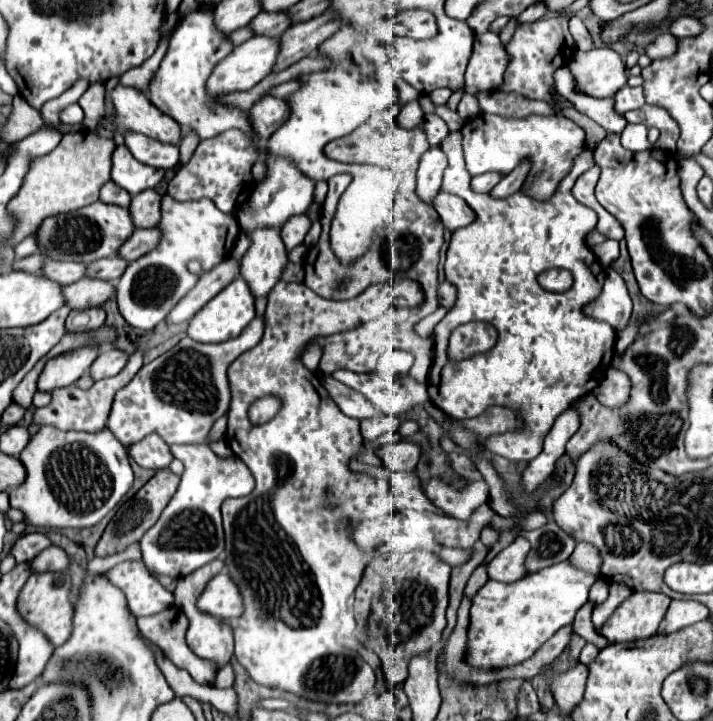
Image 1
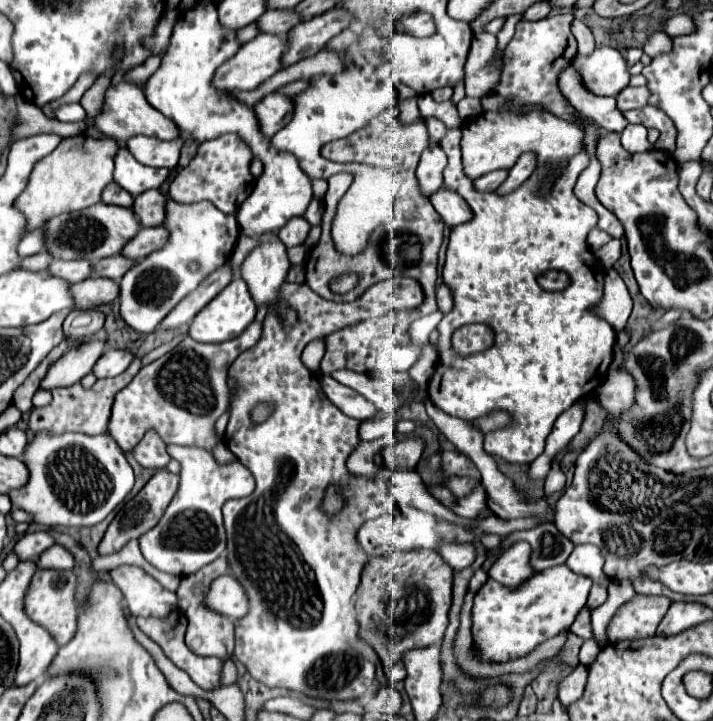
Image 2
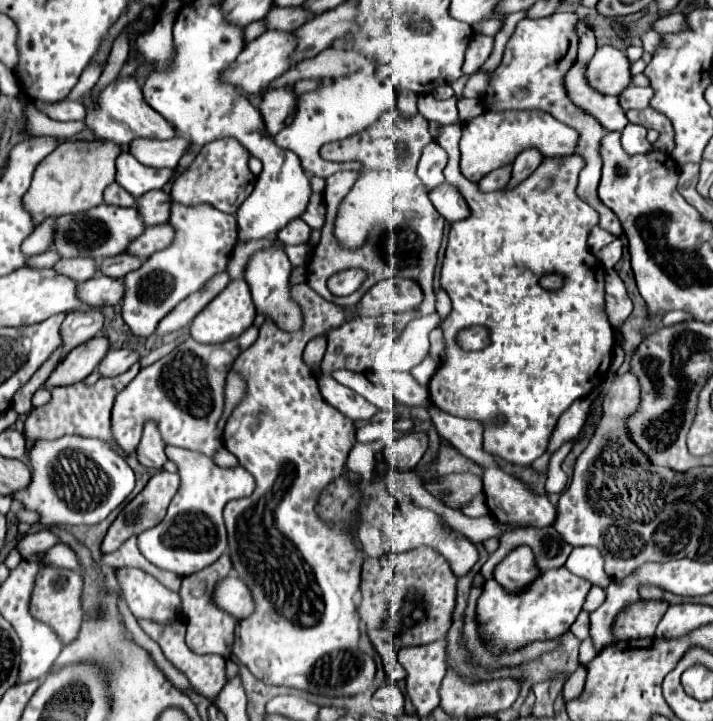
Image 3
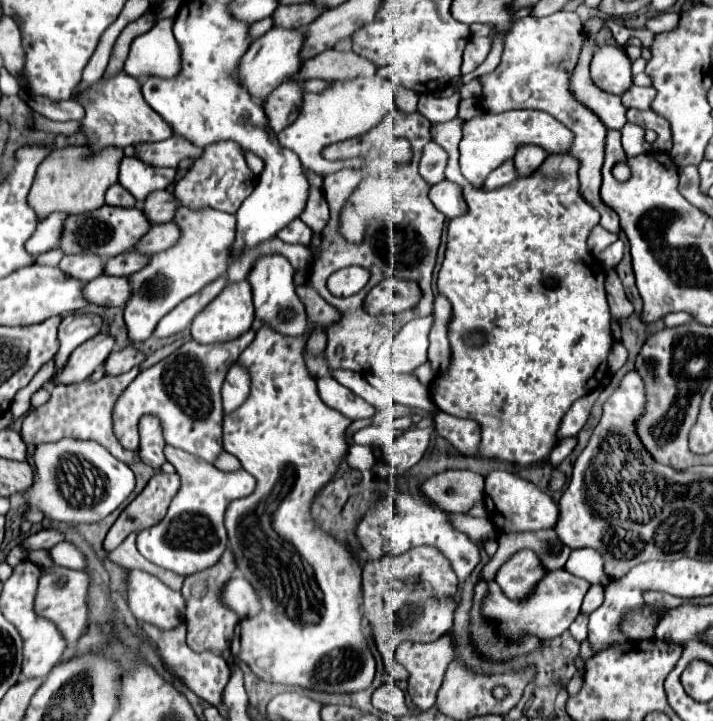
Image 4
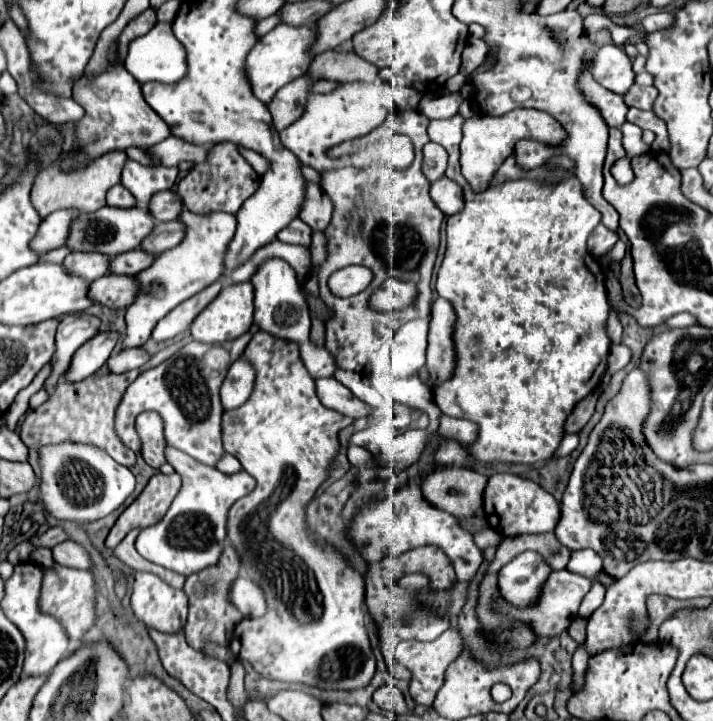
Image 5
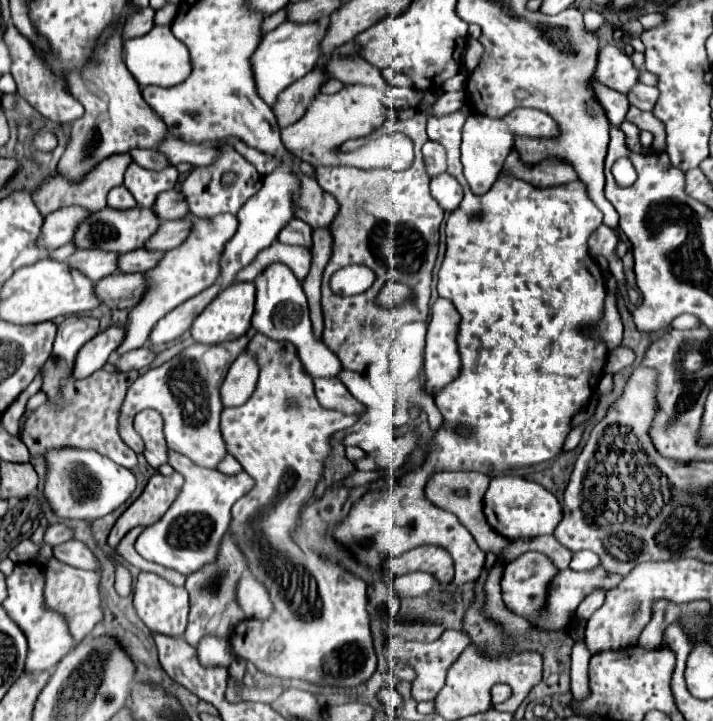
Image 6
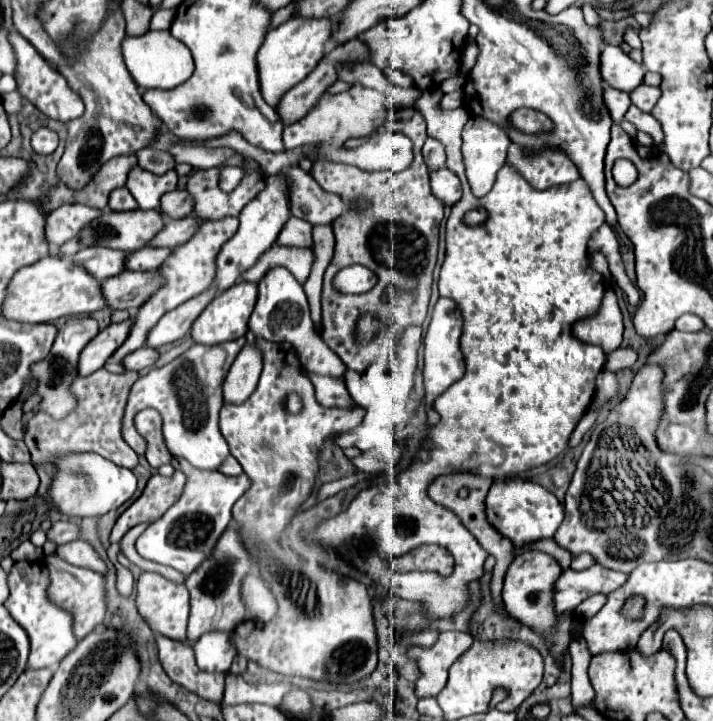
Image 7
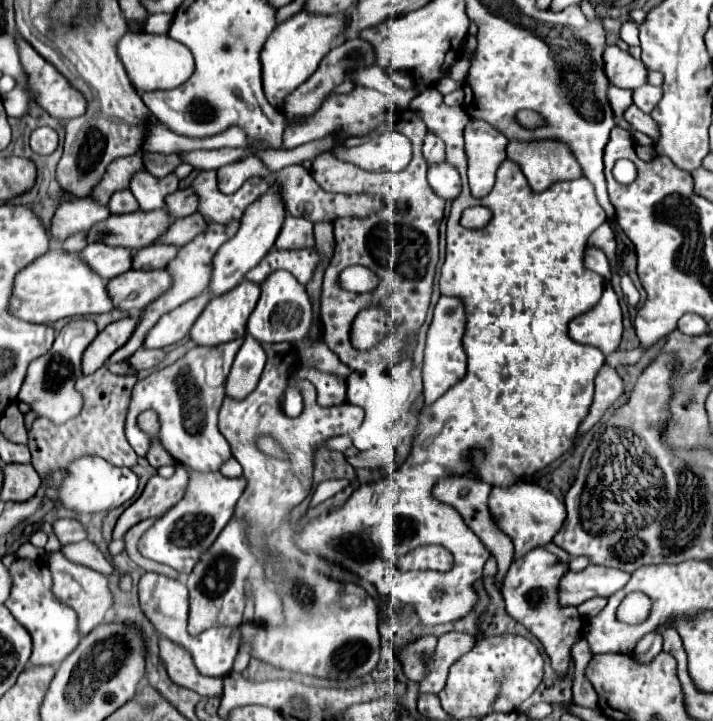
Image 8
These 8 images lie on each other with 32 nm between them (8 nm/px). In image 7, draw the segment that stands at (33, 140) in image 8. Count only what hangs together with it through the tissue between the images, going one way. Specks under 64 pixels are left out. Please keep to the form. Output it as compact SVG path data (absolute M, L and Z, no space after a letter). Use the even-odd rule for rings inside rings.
M38 128L32 134L32 148L38 154L52 154L58 146L58 134L50 128Z

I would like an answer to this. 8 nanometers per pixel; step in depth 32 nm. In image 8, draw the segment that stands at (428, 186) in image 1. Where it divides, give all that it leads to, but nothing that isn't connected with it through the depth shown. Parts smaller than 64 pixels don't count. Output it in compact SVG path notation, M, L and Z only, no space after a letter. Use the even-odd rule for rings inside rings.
M428 132L424 138L424 158L426 162L442 162L444 160L444 142L434 132Z

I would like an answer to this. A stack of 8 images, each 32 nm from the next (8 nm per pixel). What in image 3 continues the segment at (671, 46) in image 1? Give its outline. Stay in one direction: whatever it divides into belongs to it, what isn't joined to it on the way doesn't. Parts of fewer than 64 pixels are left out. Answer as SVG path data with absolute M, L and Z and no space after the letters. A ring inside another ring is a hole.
M650 30L650 32L644 32L644 34L640 36L640 40L642 40L642 46L644 46L644 50L652 54L652 52L656 50L656 46L660 44L660 34Z

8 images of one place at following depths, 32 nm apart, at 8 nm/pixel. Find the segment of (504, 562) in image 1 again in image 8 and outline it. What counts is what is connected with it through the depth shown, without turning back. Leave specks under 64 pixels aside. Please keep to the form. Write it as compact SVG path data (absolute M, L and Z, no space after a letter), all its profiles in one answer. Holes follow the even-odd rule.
M534 548L530 550L524 558L512 562L508 574L504 576L502 584L502 594L506 600L506 612L524 624L542 644L546 654L550 656L552 668L558 678L564 678L568 674L572 660L572 646L584 636L584 620L578 614L574 606L562 606L558 598L558 580L568 572L568 564L564 564L556 554L544 550L544 548Z

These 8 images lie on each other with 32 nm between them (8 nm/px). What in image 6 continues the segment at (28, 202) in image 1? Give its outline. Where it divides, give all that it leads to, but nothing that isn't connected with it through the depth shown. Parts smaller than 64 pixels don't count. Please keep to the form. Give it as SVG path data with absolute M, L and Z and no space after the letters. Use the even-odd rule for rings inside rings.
M116 154L116 156L110 156L106 158L104 162L100 162L100 168L96 168L96 172L90 172L88 178L80 184L70 184L70 180L64 180L62 176L52 176L52 178L46 178L42 182L42 186L38 188L38 192L32 196L32 200L36 202L38 210L42 216L48 216L50 212L62 208L62 206L72 206L72 204L78 204L78 206L84 206L92 212L98 212L106 206L106 196L112 188L116 186L122 186L124 184L124 172L128 168L128 164L132 164L132 156L130 154Z

